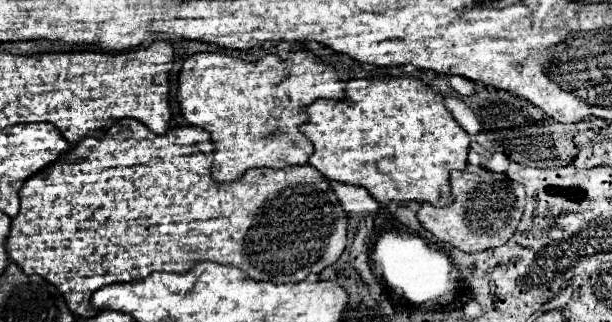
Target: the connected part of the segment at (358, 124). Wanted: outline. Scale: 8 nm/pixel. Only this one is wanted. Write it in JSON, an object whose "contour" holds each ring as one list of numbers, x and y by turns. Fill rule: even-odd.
{"contour":[[367,78,347,80,345,96,341,100,317,100,307,106,309,120,301,124,301,132,313,142,315,152,309,164,323,172,327,180,363,186,369,194,381,202,429,202,433,206,449,204,449,172,463,170,467,166,469,134,459,126,453,114,443,106,441,94,429,90,417,78],[445,188,445,202,439,202]]}

